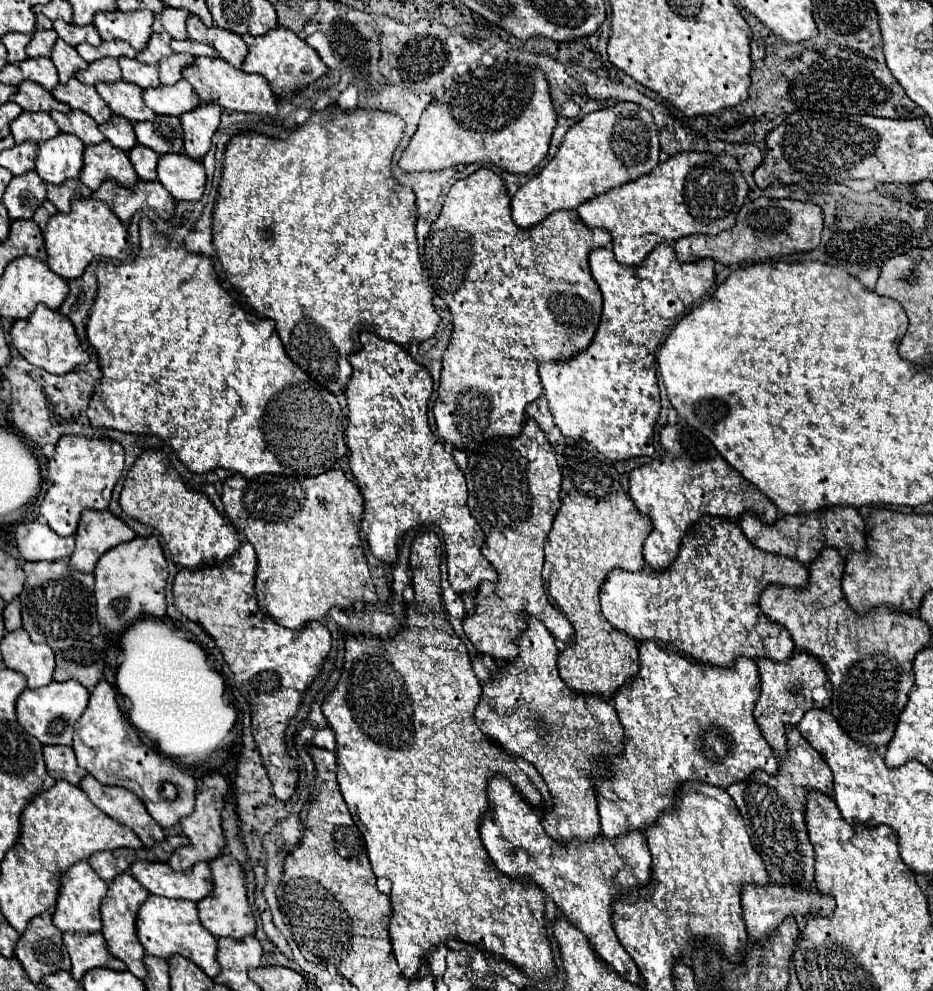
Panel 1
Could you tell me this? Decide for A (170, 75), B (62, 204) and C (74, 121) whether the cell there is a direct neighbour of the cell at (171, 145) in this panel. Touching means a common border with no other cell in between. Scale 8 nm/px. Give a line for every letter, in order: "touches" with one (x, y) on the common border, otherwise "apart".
A: apart
B: apart
C: apart

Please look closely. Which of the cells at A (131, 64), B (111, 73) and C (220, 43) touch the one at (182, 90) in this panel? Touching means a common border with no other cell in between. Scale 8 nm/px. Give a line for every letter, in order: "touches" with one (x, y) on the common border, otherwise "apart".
A: touches (151, 87)
B: apart
C: apart

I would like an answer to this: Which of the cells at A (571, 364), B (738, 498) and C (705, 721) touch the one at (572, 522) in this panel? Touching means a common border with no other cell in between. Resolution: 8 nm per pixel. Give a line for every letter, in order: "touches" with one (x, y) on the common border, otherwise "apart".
A: touches (593, 447)
B: touches (648, 520)
C: touches (632, 677)

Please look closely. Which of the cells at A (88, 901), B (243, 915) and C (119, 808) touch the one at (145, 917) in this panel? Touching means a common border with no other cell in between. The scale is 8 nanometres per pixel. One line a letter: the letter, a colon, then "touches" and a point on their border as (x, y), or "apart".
A: apart
B: touches (201, 923)
C: apart

